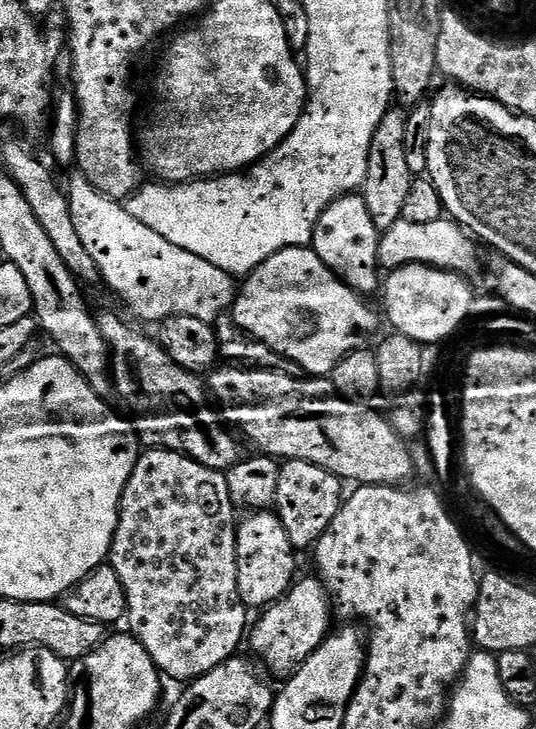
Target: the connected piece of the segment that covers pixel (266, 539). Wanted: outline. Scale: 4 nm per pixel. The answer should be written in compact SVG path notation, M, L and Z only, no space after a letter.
M249 511L239 521L236 529L236 561L238 562L238 594L244 607L249 610L263 610L276 603L288 592L297 579L297 549L292 547L290 534L282 526L275 511Z

